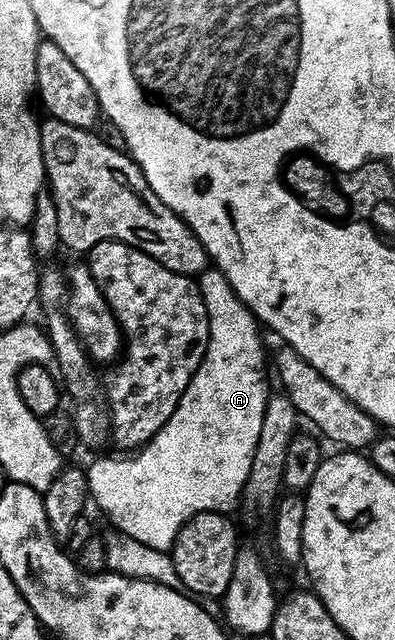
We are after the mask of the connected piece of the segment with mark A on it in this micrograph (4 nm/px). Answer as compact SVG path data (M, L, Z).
M209 268L199 275L200 291L204 297L206 304L206 312L208 313L208 323L210 324L210 332L208 333L208 347L204 353L202 364L198 368L198 372L194 372L194 376L190 380L190 384L186 388L186 392L182 396L182 400L178 404L178 408L174 408L174 416L170 416L170 420L154 435L153 438L140 447L139 450L129 453L127 456L116 456L120 458L96 458L89 466L86 466L88 476L88 492L94 499L94 506L101 510L110 521L113 522L115 529L121 534L130 536L134 540L138 540L138 544L146 544L155 550L165 552L171 551L174 540L178 536L178 532L183 528L195 514L205 514L211 510L217 512L231 511L231 506L241 501L244 493L244 485L250 476L250 464L254 460L254 448L258 448L258 436L262 432L262 416L266 412L266 404L270 397L268 385L265 382L265 365L264 350L260 347L260 334L258 323L251 310L244 305L243 300L234 292L234 288L230 288L230 284L226 280L226 276L221 270Z

